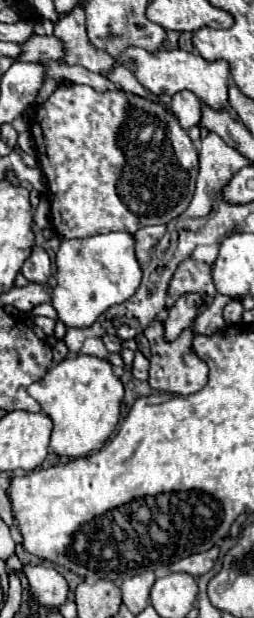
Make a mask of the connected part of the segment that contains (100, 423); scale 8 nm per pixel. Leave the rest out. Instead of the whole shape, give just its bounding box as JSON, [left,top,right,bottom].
[29,353,123,457]

